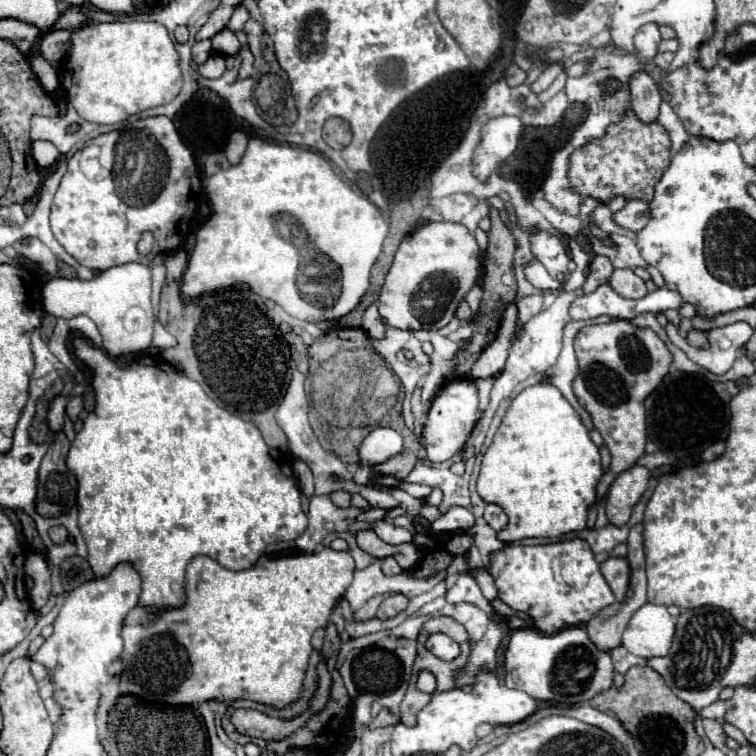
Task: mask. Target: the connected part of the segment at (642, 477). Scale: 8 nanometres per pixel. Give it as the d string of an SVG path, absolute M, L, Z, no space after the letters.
M632 466L612 482L606 496L606 516L610 524L624 526L630 520L634 504L648 486L648 478L650 472L644 466Z

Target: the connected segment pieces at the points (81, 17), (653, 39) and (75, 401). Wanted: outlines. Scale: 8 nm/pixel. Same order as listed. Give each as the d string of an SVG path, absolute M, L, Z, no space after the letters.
M70 6L62 12L58 22L48 32L52 32L52 30L74 30L74 28L86 24L86 20L88 20L88 16L86 16L86 12L82 12L80 6Z
M646 24L638 36L636 36L636 48L638 48L638 54L644 56L644 58L654 58L656 56L656 48L658 48L658 42L660 42L660 34L658 34L658 26L656 24Z
M74 396L68 406L66 406L66 416L70 418L70 422L76 422L78 420L78 414L82 410L82 398L80 396Z

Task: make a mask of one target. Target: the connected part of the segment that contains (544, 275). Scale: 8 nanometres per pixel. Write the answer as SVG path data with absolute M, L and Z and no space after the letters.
M532 262L528 268L524 268L526 272L526 278L536 286L536 288L542 288L542 290L560 290L562 288L562 282L558 280L552 280L552 276L544 270L544 266L540 262Z

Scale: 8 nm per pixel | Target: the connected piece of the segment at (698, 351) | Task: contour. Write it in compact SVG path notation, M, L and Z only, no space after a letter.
M736 322L736 324L730 324L730 326L724 326L724 328L714 328L708 332L708 344L706 348L694 348L688 344L686 338L680 336L678 328L674 324L666 324L666 334L668 338L680 348L686 352L686 356L696 362L698 366L706 368L708 372L712 374L726 374L736 356L738 356L738 350L742 346L746 346L746 342L750 340L752 336L752 328L748 322Z

